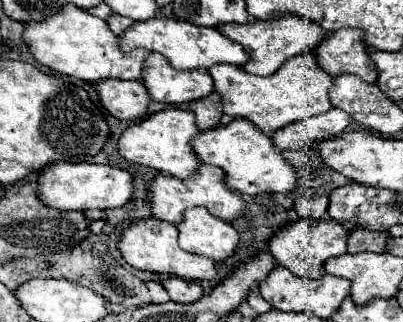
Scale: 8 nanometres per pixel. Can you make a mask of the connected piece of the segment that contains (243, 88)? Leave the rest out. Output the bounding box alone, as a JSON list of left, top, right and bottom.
[210,54,334,134]

